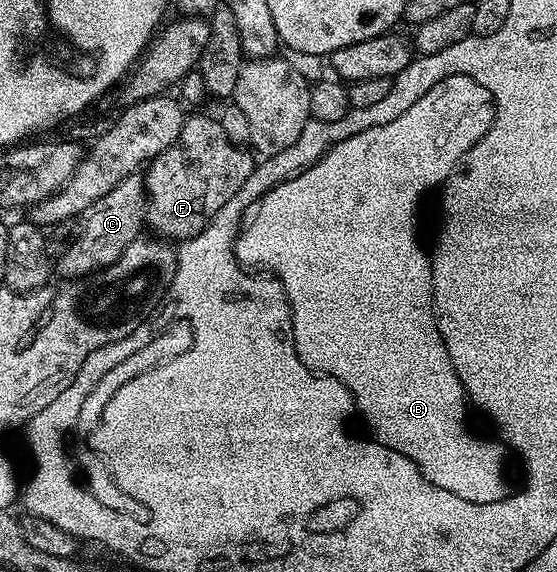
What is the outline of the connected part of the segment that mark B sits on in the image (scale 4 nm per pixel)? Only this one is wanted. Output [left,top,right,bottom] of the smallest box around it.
[233,74,515,504]

